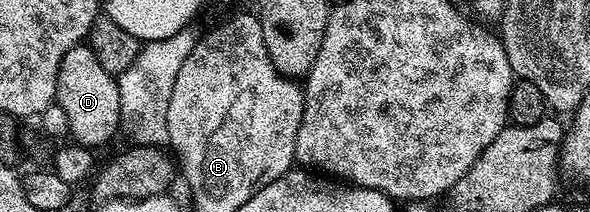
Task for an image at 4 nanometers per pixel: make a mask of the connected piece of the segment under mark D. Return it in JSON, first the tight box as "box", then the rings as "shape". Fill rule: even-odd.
{"box":[56,45,121,149],"shape":[[[86,45],[70,49],[70,53],[62,57],[56,82],[56,103],[66,113],[69,121],[68,135],[76,138],[73,140],[81,147],[97,149],[103,143],[110,142],[116,130],[121,130],[117,76],[106,73],[98,57],[94,57]]]}

